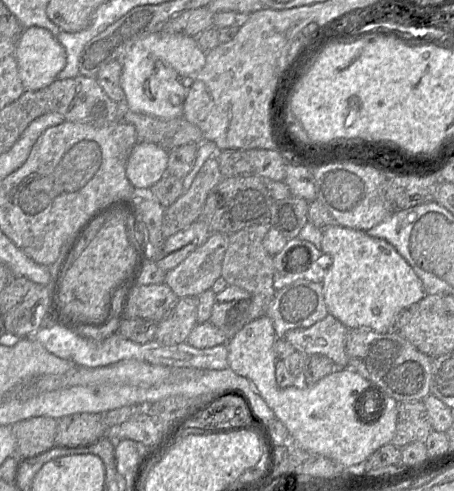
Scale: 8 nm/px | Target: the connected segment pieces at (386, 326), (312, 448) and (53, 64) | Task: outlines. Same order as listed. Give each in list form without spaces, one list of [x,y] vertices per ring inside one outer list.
[[[333,224],[324,229],[320,249],[327,256],[322,281],[330,315],[348,329],[371,329],[388,333],[395,329],[397,315],[426,296],[421,279],[395,247],[367,232]]]
[[[264,315],[247,323],[226,343],[228,368],[254,384],[255,392],[263,398],[273,411],[275,418],[285,425],[290,440],[295,445],[307,452],[327,457],[344,468],[354,468],[360,463],[366,462],[377,449],[392,442],[398,418],[398,401],[396,399],[384,393],[349,367],[336,368],[329,375],[304,389],[298,389],[294,386],[282,389],[277,385],[275,378],[277,362],[273,352],[275,341],[275,329],[268,316]]]
[[[24,28],[16,41],[14,56],[25,90],[39,90],[53,83],[66,65],[66,51],[47,29]]]

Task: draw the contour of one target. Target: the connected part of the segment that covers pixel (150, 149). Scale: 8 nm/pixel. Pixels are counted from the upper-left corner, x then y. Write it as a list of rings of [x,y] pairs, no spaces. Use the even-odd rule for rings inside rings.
[[[137,142],[126,162],[126,176],[138,192],[148,192],[167,173],[168,152],[151,142]]]

